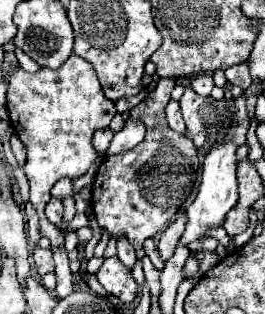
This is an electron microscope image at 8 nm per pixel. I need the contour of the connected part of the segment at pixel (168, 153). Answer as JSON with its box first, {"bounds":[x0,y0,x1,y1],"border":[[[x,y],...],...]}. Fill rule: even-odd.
{"bounds":[91,77,197,247],"border":[[[171,77],[157,81],[157,87],[130,111],[131,119],[140,119],[145,123],[145,139],[125,155],[105,157],[97,169],[95,189],[91,195],[97,223],[115,237],[127,235],[133,247],[141,247],[147,237],[157,235],[169,225],[191,195],[197,179],[197,147],[187,135],[175,133],[165,121],[165,105],[171,99],[173,87],[175,79]]]}

